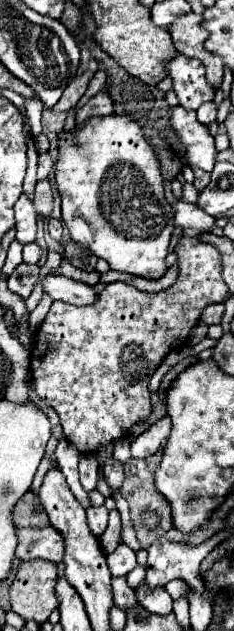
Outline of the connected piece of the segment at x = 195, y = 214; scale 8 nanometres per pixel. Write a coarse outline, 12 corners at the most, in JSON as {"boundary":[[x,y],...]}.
{"boundary":[[177,202],[175,227],[211,228],[213,216],[189,202]]}

